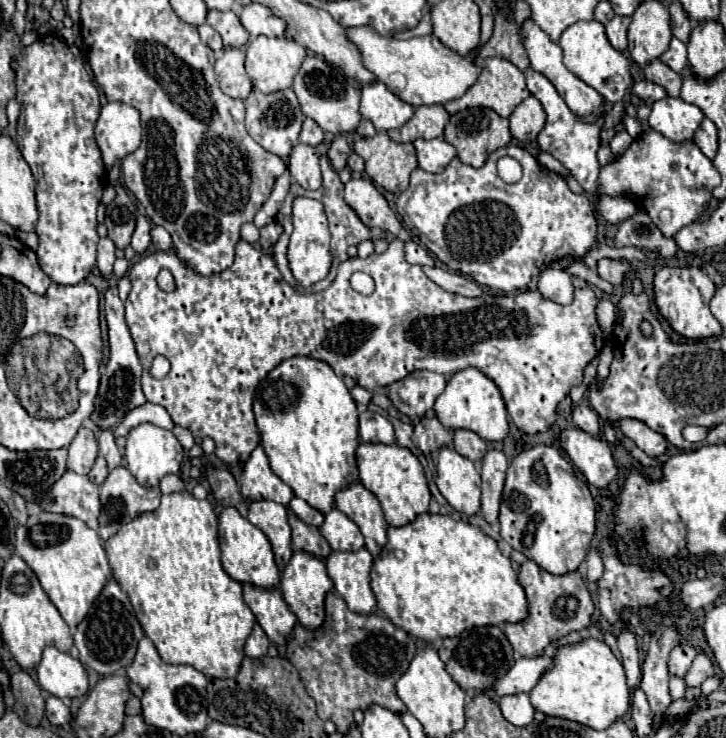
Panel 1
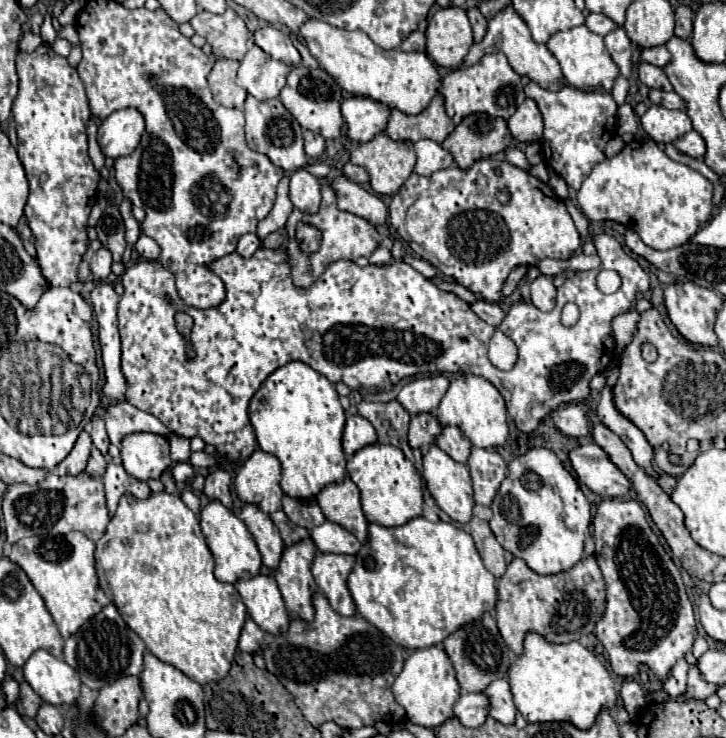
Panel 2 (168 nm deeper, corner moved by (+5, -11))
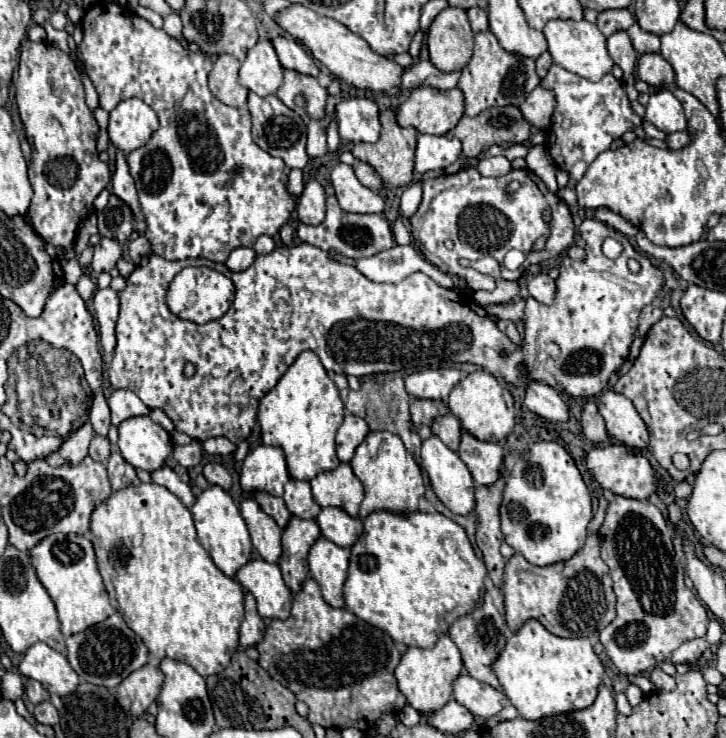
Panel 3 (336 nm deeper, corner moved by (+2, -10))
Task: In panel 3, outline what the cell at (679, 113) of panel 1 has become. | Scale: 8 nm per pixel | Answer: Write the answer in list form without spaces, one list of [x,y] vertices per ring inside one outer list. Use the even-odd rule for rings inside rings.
[[[655,91],[647,103],[647,121],[651,121],[663,133],[675,133],[687,129],[687,119],[681,103],[673,97],[671,91]]]

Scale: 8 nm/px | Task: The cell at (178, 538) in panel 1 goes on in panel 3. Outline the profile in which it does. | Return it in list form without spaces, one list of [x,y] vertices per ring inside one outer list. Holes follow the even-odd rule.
[[[141,483],[139,487],[135,485],[129,485],[117,493],[113,493],[105,503],[101,503],[93,515],[91,515],[91,541],[93,541],[93,547],[95,547],[95,553],[97,553],[97,563],[103,563],[105,565],[105,573],[111,575],[111,581],[115,583],[115,601],[119,605],[119,611],[125,619],[125,623],[143,639],[143,643],[147,645],[149,653],[155,657],[155,659],[163,659],[163,657],[171,657],[175,661],[181,661],[181,663],[187,663],[191,665],[201,677],[209,677],[209,675],[215,675],[217,671],[223,671],[227,665],[229,665],[229,659],[231,655],[235,653],[235,649],[239,647],[239,627],[241,627],[241,619],[245,615],[243,611],[243,601],[245,601],[245,591],[243,587],[227,577],[225,573],[221,573],[211,555],[203,549],[203,545],[199,543],[197,539],[197,533],[195,533],[195,525],[193,525],[193,515],[191,511],[181,503],[181,499],[177,495],[173,495],[169,489],[157,485],[157,483]]]

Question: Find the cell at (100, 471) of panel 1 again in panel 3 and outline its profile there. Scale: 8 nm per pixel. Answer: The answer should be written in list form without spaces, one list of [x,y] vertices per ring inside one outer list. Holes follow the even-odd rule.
[[[95,435],[93,441],[91,441],[91,447],[89,447],[89,455],[91,455],[91,459],[97,459],[99,463],[105,463],[111,455],[109,439],[101,437],[101,435]]]

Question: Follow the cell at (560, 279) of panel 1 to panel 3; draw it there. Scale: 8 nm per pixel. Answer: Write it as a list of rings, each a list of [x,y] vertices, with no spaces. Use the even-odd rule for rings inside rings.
[[[543,271],[539,275],[533,275],[527,279],[527,289],[529,289],[529,295],[535,297],[539,303],[553,303],[555,299],[555,293],[557,293],[557,287],[555,287],[555,281]]]

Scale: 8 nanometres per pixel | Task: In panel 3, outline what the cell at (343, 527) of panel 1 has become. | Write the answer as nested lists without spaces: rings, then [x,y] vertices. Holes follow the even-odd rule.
[[[325,507],[317,517],[317,525],[325,539],[345,549],[353,547],[353,543],[363,533],[363,521],[347,515],[339,507]]]

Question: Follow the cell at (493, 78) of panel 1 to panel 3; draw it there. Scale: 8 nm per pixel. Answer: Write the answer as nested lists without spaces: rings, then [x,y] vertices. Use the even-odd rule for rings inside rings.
[[[483,31],[475,35],[473,57],[459,77],[459,89],[465,95],[465,115],[467,117],[475,117],[489,107],[505,107],[505,105],[519,107],[537,85],[539,85],[539,77],[535,73],[533,59],[525,59],[519,55],[507,53],[497,43],[491,31]]]

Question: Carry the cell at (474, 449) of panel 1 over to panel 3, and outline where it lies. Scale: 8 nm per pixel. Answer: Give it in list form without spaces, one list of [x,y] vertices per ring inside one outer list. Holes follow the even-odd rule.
[[[447,413],[447,415],[443,415],[443,417],[437,417],[437,419],[433,421],[433,425],[431,425],[431,431],[433,431],[433,435],[437,435],[451,451],[457,453],[457,447],[459,447],[459,443],[461,443],[461,425],[459,425],[459,421],[457,421],[451,413]]]

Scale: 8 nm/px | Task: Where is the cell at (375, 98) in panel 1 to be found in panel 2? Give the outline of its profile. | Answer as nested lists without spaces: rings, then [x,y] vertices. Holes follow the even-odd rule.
[[[352,96],[342,102],[346,134],[354,142],[370,142],[388,124],[390,108],[366,96]]]

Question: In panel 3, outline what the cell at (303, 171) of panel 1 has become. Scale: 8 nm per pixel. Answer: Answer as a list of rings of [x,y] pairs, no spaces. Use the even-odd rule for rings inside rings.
[[[309,179],[297,203],[297,215],[307,225],[319,225],[325,219],[325,189],[319,181]]]

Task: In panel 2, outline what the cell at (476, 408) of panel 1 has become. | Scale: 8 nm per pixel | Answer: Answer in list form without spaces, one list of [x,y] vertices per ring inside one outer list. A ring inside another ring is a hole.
[[[464,374],[452,380],[448,392],[444,394],[438,406],[436,416],[442,426],[450,426],[450,424],[458,426],[476,448],[496,448],[502,446],[508,438],[508,414],[506,414],[504,398],[494,388],[494,384],[482,376]]]

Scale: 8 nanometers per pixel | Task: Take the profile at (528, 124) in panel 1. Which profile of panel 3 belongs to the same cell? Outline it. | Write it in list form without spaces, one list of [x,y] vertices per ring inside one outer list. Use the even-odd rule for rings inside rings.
[[[535,87],[527,99],[521,103],[521,113],[525,115],[525,121],[529,121],[535,129],[545,131],[551,125],[551,115],[555,109],[555,99],[553,93],[543,89],[543,87]]]

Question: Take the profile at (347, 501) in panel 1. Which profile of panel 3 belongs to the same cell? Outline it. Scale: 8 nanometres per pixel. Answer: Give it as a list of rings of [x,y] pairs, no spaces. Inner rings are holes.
[[[341,463],[335,471],[327,471],[317,475],[315,479],[309,481],[311,489],[313,489],[313,497],[321,507],[341,507],[345,513],[349,513],[351,517],[359,517],[359,505],[363,501],[363,485],[361,481],[355,477],[355,473],[351,471],[349,463]]]

